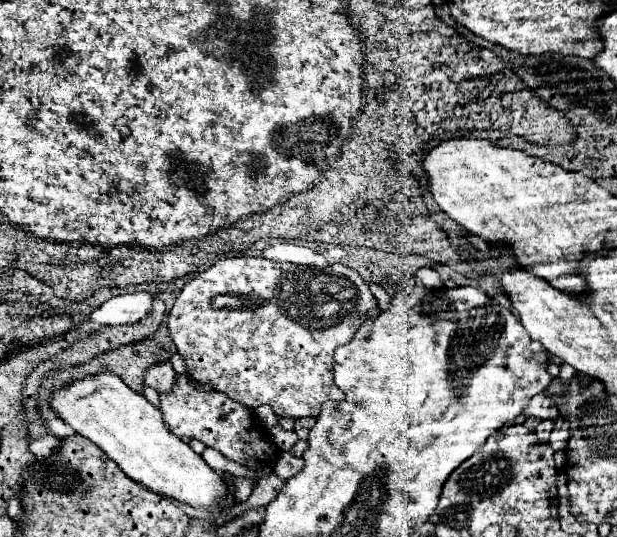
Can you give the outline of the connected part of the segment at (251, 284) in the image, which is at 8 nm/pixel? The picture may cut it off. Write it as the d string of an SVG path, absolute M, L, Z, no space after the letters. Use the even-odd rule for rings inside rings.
M230 257L230 259L220 259L218 263L214 263L210 269L202 271L200 275L196 275L196 279L192 279L190 283L186 283L186 287L182 289L182 293L178 295L172 311L170 311L170 321L168 321L168 329L170 329L170 337L174 341L174 345L178 347L178 353L184 357L186 361L186 369L188 373L200 381L200 383L210 383L214 389L224 391L230 399L256 409L258 405L270 405L274 409L274 413L278 417L292 417L292 419L300 419L300 417L318 417L320 415L320 407L326 399L332 401L342 401L342 391L338 390L332 379L334 375L334 351L340 345L346 345L354 333L358 331L358 327L366 321L366 315L374 315L378 309L378 301L374 299L374 295L370 293L366 281L352 269L346 267L342 263L334 263L328 265L324 269L316 269L316 267L306 267L306 265L292 265L292 263L276 263L276 261L268 261L264 257ZM214 293L226 293L226 295L236 295L240 297L240 307L236 309L214 309L212 307L212 299Z

